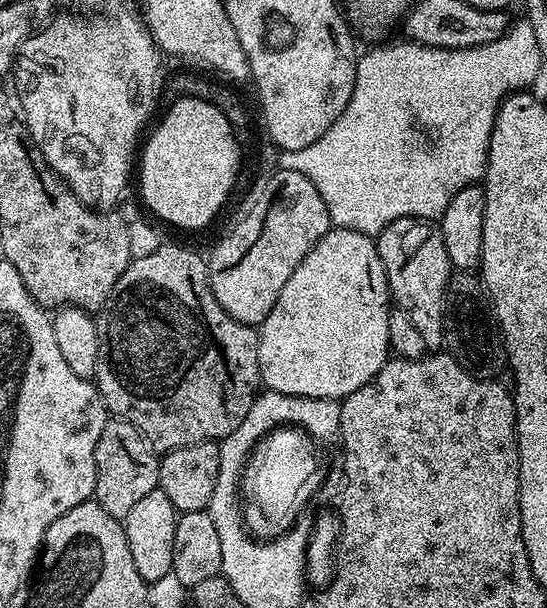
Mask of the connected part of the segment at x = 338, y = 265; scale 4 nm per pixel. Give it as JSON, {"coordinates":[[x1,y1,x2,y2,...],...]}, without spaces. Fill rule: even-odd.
{"coordinates":[[339,228,329,230,326,236,322,236,322,240,318,240,318,244,314,244,314,248,310,248,310,252,306,252,306,260,302,260,302,264,298,264,298,268,294,268,294,276,290,276,290,280,286,280,286,288,282,288,274,308,270,308,270,316,266,316,266,320,258,327,260,335,258,360,260,361,261,383,274,392,293,394,294,396,337,400,347,398,349,394,365,386,382,369,390,357,388,337,390,336,390,316,392,315,390,307,392,305,392,293,388,291,388,277,384,271,382,260,378,256,376,238,357,230,341,230]]}

